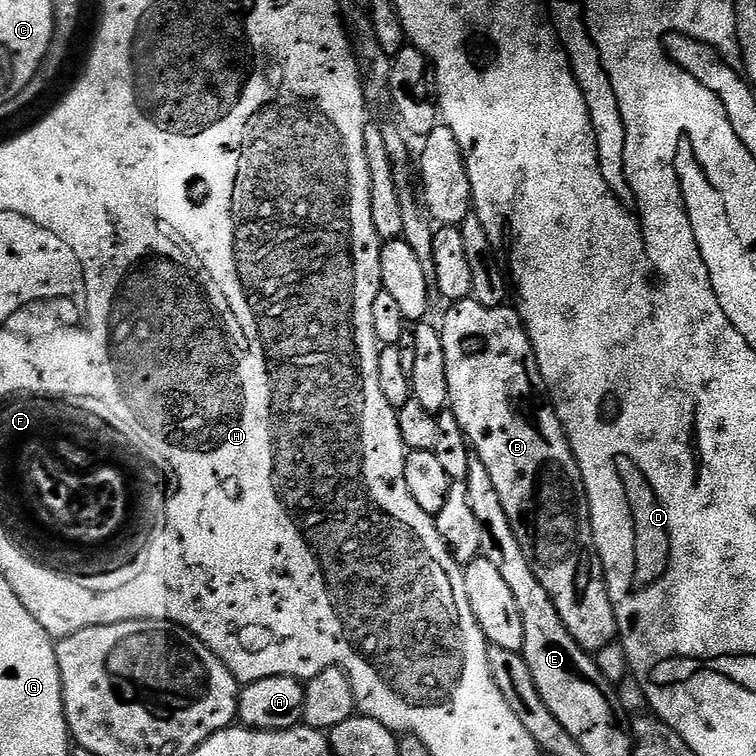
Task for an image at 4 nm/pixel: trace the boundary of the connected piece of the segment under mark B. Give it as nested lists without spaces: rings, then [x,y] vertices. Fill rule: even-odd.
[[[469,298],[457,300],[449,308],[452,309],[445,314],[444,324],[439,325],[446,354],[448,408],[458,418],[471,451],[486,466],[526,562],[530,562],[530,570],[534,570],[538,582],[550,594],[569,634],[585,652],[601,652],[617,639],[616,615],[604,580],[604,563],[592,540],[592,519],[582,474],[545,389],[528,331],[520,321],[519,311],[512,306],[491,308]]]

